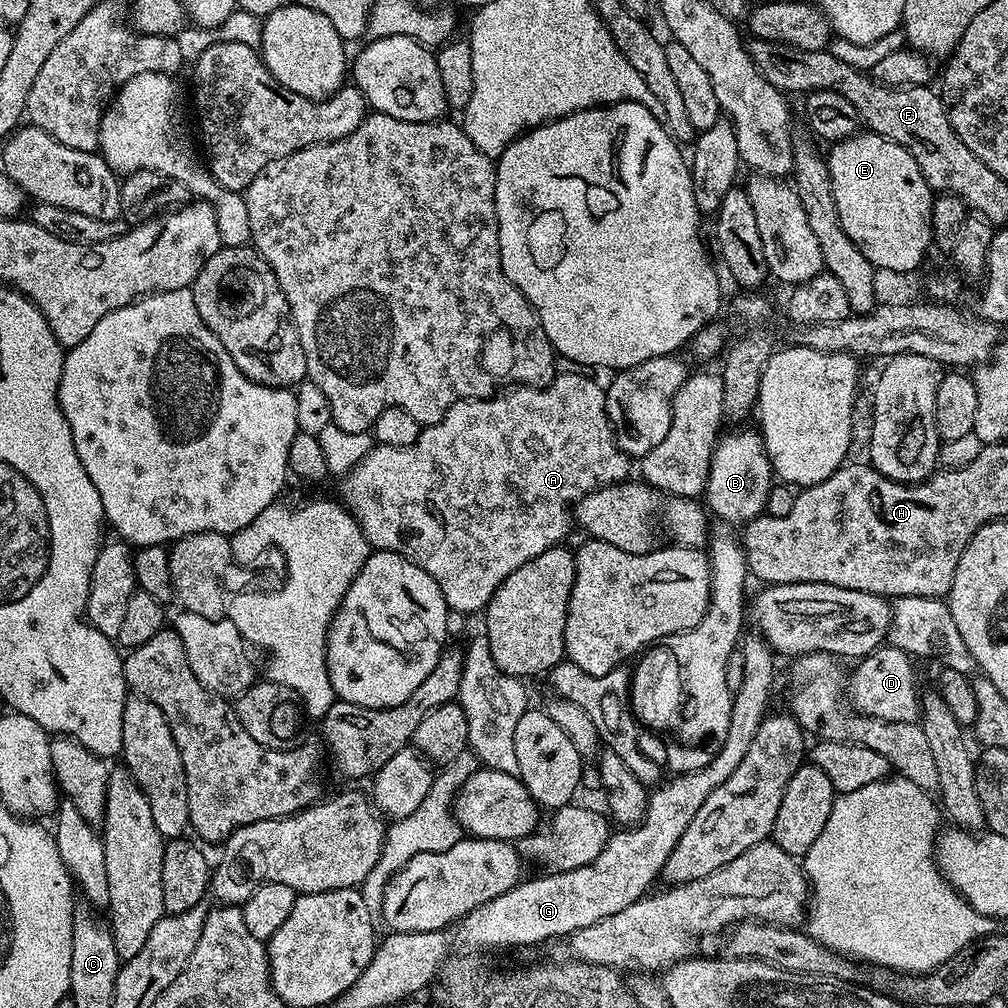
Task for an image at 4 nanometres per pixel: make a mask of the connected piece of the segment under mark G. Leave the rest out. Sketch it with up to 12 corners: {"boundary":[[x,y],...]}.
{"boundary":[[743,637],[730,730],[704,768],[653,787],[588,865],[498,894],[466,947],[540,944],[644,899],[702,802],[769,715],[777,657]]}

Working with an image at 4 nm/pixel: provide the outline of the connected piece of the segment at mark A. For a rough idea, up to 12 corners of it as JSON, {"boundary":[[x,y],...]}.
{"boundary":[[583,371],[460,400],[339,481],[369,545],[487,608],[627,481]]}

